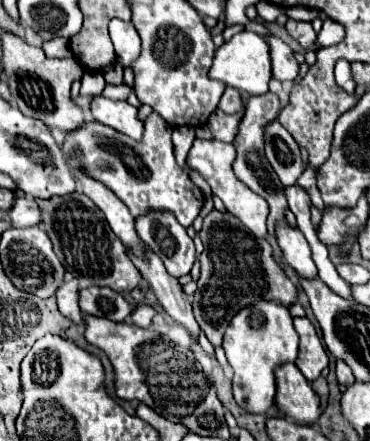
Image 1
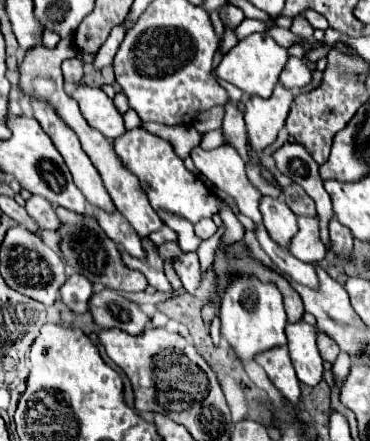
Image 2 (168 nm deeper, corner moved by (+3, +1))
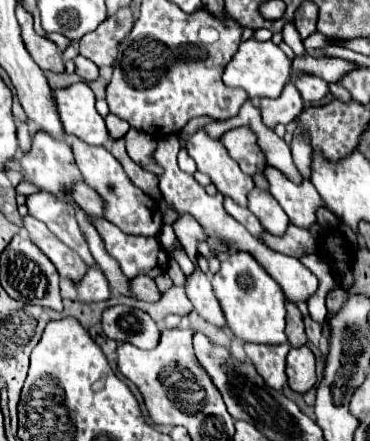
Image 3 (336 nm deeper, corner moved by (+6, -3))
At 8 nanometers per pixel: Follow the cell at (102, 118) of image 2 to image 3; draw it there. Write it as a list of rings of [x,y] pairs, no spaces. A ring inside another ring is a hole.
[[[86,83],[52,91],[56,111],[66,135],[74,135],[88,145],[102,145],[108,139],[104,119],[94,107],[94,93]]]

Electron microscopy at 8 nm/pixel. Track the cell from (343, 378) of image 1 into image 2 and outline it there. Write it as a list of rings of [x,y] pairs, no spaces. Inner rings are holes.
[[[319,331],[317,345],[319,345],[319,353],[321,353],[323,361],[327,361],[327,363],[331,363],[331,365],[333,365],[333,363],[335,363],[335,359],[337,359],[337,355],[339,355],[337,343],[335,343],[331,337],[327,337],[325,333],[321,333],[321,331]]]

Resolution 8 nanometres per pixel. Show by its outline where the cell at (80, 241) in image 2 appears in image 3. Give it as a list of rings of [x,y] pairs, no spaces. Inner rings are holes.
[[[146,275],[132,279],[132,281],[130,281],[130,287],[132,287],[134,297],[136,297],[136,299],[140,299],[140,301],[156,303],[156,301],[162,297],[162,293],[158,291],[158,287],[156,287],[154,279],[150,279],[150,277],[146,277]]]

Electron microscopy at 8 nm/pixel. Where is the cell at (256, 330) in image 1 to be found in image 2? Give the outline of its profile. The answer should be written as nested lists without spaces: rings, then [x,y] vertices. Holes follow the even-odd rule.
[[[247,275],[237,277],[221,299],[219,323],[221,323],[221,337],[227,341],[227,345],[235,351],[235,355],[241,361],[251,361],[263,351],[287,345],[285,337],[287,315],[283,311],[281,293],[273,283],[265,285]]]

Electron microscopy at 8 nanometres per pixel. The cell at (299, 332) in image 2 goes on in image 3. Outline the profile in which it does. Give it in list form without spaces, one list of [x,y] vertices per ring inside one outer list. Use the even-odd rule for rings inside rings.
[[[310,347],[290,349],[286,357],[286,377],[290,389],[296,393],[306,393],[314,387],[316,371],[314,371],[314,355]]]

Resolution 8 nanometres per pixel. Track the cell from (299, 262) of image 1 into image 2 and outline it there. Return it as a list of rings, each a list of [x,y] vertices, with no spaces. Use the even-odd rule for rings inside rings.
[[[263,197],[261,199],[261,213],[263,213],[263,225],[271,239],[285,251],[289,251],[291,239],[297,235],[297,215],[287,207],[285,201]]]

